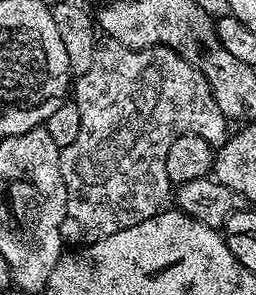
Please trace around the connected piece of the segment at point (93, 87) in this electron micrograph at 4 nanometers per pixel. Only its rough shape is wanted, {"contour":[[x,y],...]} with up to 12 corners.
{"contour":[[167,47],[97,48],[61,148],[69,246],[169,204],[179,136],[230,136]]}

